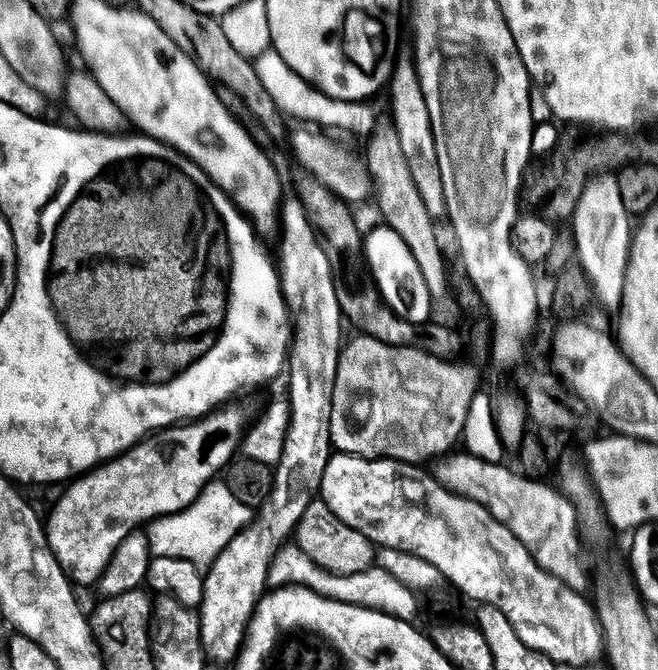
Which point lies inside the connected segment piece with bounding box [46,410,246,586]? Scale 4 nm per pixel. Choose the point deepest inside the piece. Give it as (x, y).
(160, 476)

